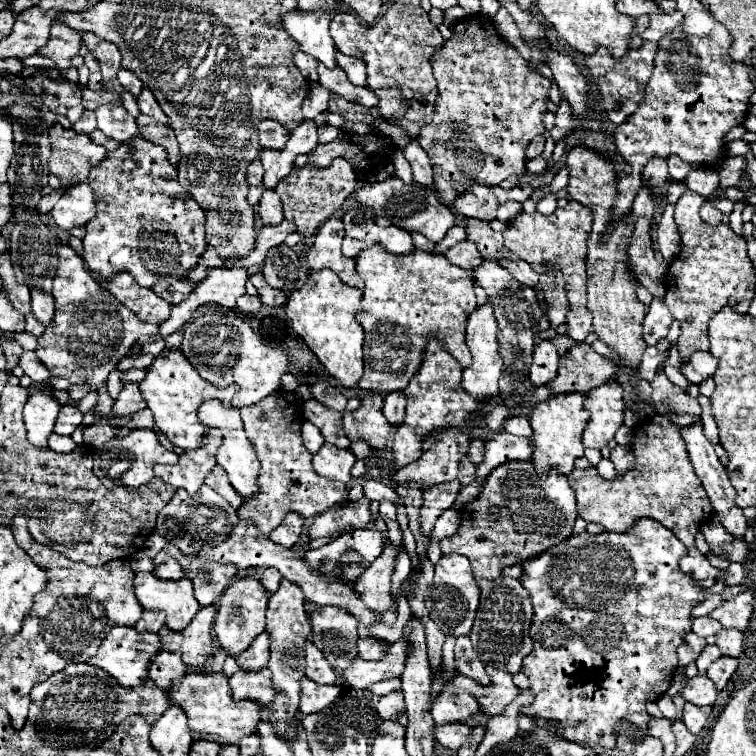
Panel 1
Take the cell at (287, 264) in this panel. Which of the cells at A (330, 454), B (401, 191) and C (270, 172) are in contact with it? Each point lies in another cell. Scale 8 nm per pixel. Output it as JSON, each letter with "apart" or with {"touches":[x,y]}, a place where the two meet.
{"A":"apart","B":"apart","C":"apart"}

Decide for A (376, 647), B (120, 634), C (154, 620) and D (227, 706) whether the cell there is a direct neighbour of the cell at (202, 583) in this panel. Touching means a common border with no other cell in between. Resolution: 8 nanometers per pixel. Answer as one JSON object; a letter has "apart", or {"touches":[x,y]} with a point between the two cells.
{"A":"apart","B":"apart","C":"apart","D":"apart"}

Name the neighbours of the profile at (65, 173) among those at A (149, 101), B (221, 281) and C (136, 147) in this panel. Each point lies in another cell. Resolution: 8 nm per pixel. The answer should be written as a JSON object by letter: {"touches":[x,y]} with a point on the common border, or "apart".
{"A":"apart","B":"apart","C":{"touches":[95,165]}}

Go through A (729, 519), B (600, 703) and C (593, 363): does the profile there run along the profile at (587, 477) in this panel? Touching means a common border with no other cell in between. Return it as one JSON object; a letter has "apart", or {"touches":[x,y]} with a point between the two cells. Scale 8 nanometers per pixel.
{"A":{"touches":[695,470]},"B":{"touches":[667,529]},"C":"apart"}

